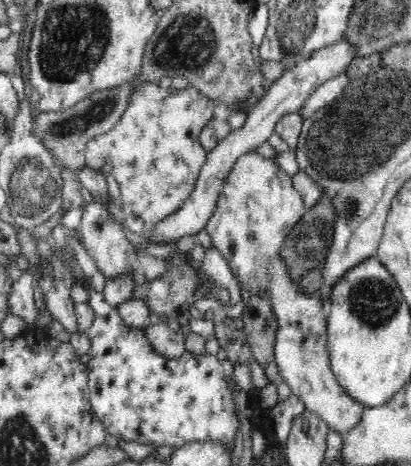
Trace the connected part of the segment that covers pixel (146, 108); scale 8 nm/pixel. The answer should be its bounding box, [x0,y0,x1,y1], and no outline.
[86,82,215,227]

